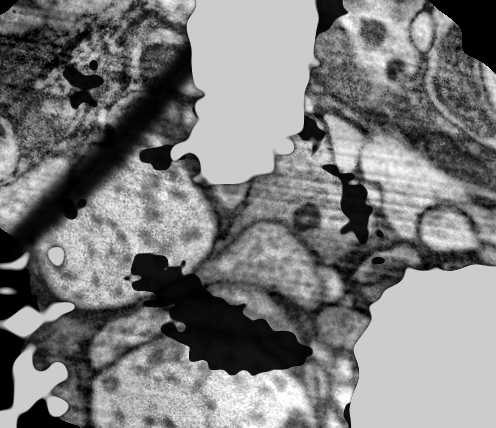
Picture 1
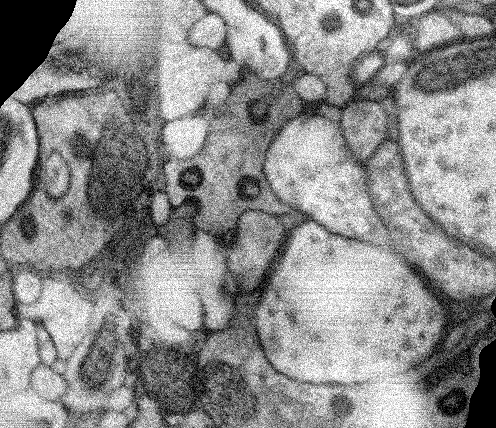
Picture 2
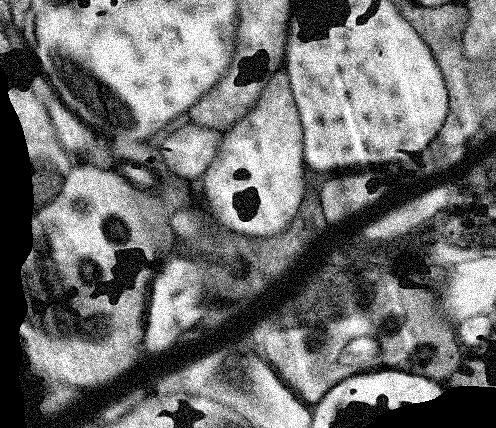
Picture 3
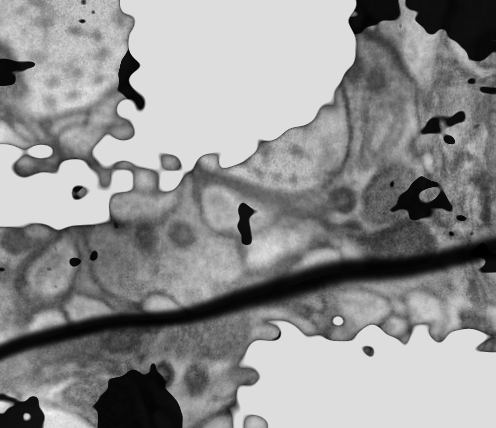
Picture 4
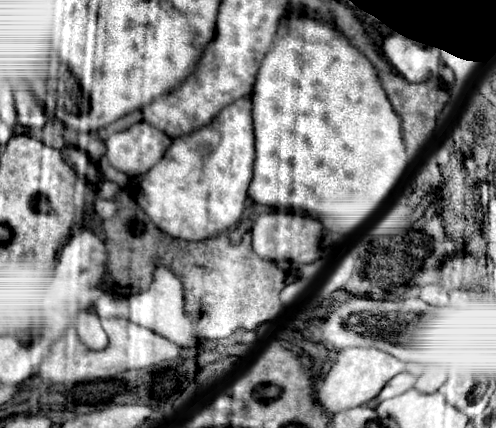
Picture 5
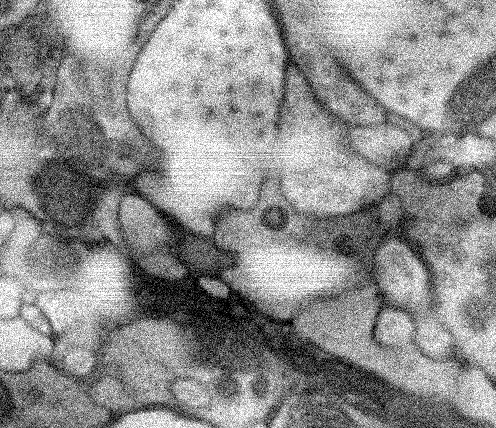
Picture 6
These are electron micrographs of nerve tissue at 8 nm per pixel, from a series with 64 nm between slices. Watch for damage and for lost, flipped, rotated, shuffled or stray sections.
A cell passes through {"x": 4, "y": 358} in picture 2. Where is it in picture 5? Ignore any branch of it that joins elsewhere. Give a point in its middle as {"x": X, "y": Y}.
{"x": 427, "y": 422}

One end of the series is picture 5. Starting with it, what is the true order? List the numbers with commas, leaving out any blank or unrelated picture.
5, 3, 2, 6, 4, 1

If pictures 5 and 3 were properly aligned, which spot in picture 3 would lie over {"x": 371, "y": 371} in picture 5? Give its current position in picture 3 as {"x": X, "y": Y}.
{"x": 484, "y": 279}

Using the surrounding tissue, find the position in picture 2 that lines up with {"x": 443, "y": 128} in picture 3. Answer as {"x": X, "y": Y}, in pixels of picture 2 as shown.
{"x": 264, "y": 357}

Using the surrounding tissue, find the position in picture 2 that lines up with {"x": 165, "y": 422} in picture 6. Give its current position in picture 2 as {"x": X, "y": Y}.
{"x": 16, "y": 184}

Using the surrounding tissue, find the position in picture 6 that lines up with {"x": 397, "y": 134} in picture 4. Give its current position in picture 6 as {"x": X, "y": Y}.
{"x": 78, "y": 83}

